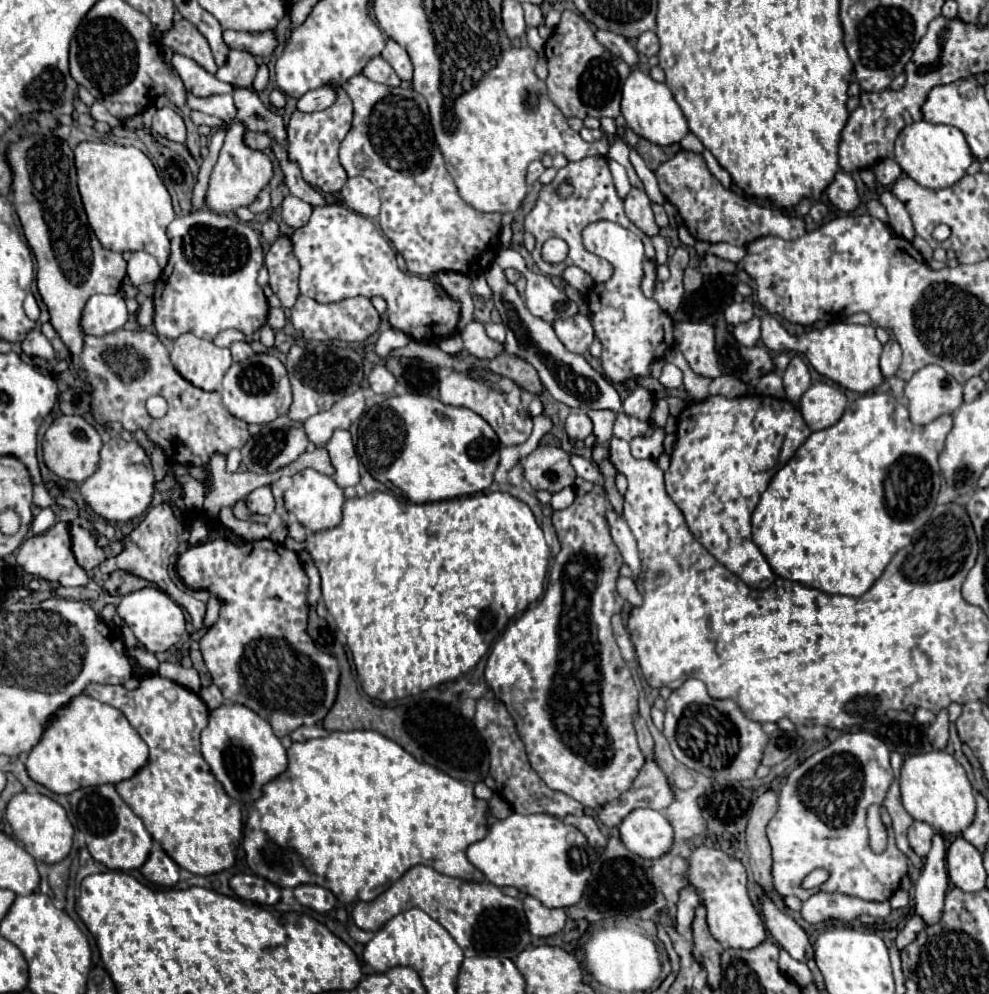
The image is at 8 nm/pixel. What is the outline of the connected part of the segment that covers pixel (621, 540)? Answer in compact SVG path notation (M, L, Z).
M613 510L607 512L607 520L609 520L613 542L617 544L619 552L623 556L623 562L633 570L633 580L639 582L639 578L641 578L641 560L639 560L639 554L637 554L635 538L633 538L627 522L623 520L623 516L615 514Z

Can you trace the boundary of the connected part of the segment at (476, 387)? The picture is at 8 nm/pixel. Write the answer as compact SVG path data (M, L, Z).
M451 372L447 378L441 380L439 392L441 392L439 400L443 404L469 408L475 414L479 414L483 420L487 420L487 424L491 424L491 428L495 430L495 434L499 436L499 442L503 446L523 444L531 436L533 424L531 424L531 416L527 414L527 410L521 404L521 390L519 388L513 388L509 392L497 392L481 380L473 380L467 374L461 374L461 372Z

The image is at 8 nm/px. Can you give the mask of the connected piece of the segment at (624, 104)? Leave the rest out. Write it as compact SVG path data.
M633 68L629 78L625 80L623 100L621 100L621 114L625 116L627 126L635 134L639 134L639 136L643 136L649 142L659 144L659 146L677 144L689 134L687 120L685 120L681 108L679 108L679 104L675 102L671 90L667 88L667 84L655 82L649 74L645 74L645 72L637 70L637 68Z

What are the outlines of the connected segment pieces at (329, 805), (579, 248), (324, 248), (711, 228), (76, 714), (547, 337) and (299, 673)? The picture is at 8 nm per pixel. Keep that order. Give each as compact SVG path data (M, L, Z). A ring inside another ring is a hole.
M351 730L351 732L331 732L325 738L317 740L307 740L307 742L293 742L293 746L287 750L289 756L289 766L287 770L269 782L263 788L263 796L255 800L249 806L249 818L245 824L245 838L243 838L243 848L247 852L247 864L249 868L257 874L263 876L265 880L271 880L279 888L295 888L299 884L317 884L327 890L331 890L341 904L353 904L353 902L369 902L383 894L393 882L397 882L409 868L423 864L431 866L437 872L445 876L455 876L467 882L483 882L485 876L467 860L467 850L473 842L483 840L487 834L487 814L489 814L489 802L479 800L473 794L473 784L467 780L455 780L447 776L445 772L437 770L435 766L429 766L425 762L417 762L409 752L405 752L399 744L393 740L385 738L383 734L375 730Z
M591 156L591 158L583 158L583 160L579 160L579 162L569 162L565 168L561 168L561 170L557 172L555 180L553 180L549 186L545 186L545 188L541 190L535 208L533 208L533 210L527 214L527 218L525 218L525 230L531 232L531 234L537 238L537 246L535 246L533 254L531 254L533 260L535 260L535 264L539 266L539 270L541 270L543 274L551 274L551 276L561 276L563 268L567 268L567 266L573 264L573 266L583 268L595 282L607 282L607 280L613 276L613 266L611 266L607 260L603 260L603 258L599 258L599 256L587 252L585 246L583 246L583 242L581 242L581 232L583 232L583 228L585 228L587 224L599 222L599 220L619 222L623 228L635 232L635 234L643 240L643 244L645 244L645 278L643 278L643 282L641 282L641 288L643 288L643 294L645 294L647 298L651 298L651 296L653 296L653 288L655 288L655 280L657 280L657 278L655 278L655 250L653 250L653 246L651 246L651 238L649 238L647 234L643 234L643 232L625 216L625 212L623 212L623 202L619 200L619 196L617 196L617 192L615 192L613 178L611 178L609 164L607 164L607 158L605 158L605 156ZM563 182L567 182L567 184L573 186L573 194L567 196L567 198L561 198L561 196L557 194L557 188L559 188ZM549 238L561 238L561 240L565 240L567 246L569 246L569 256L567 256L563 262L559 262L559 264L549 264L549 262L543 262L543 258L541 258L541 246L543 246L543 242L549 240Z
M329 204L323 208L313 208L309 222L297 228L291 236L293 252L301 262L301 294L309 296L317 302L339 302L353 296L383 296L387 300L387 314L393 328L405 332L409 338L425 344L435 344L445 336L455 334L455 326L459 320L459 304L451 300L441 288L425 278L417 278L413 274L403 274L397 266L397 252L381 228L373 226L373 222L341 204Z
M681 150L679 154L675 154L675 158L663 162L655 174L661 192L679 210L689 232L697 240L707 240L709 244L729 242L735 246L745 246L759 236L771 234L783 240L795 240L805 232L805 224L801 218L785 216L777 208L763 208L757 202L745 200L733 190L725 190L721 182L707 170L701 154Z
M81 694L53 716L25 766L29 776L51 792L71 794L85 786L119 784L135 776L147 760L149 748L129 720L117 708Z
M495 262L485 272L485 280L493 290L493 304L499 310L503 324L507 328L505 350L529 362L537 370L543 386L551 392L555 400L567 404L573 410L595 410L595 408L607 408L613 412L621 410L621 400L613 384L607 378L603 378L599 372L595 372L581 354L569 352L555 336L555 330L549 322L533 316L527 310L525 302L517 294L517 288L505 280L503 270Z
M217 538L187 548L179 556L175 570L185 586L193 590L207 590L221 602L219 620L201 638L201 652L213 682L219 686L225 700L243 704L263 716L277 738L291 734L299 726L321 724L337 696L339 666L333 656L321 652L317 646L313 648L313 640L305 632L309 612L309 576L305 574L297 552L287 550L283 544L277 546L271 540L235 546L229 540Z

